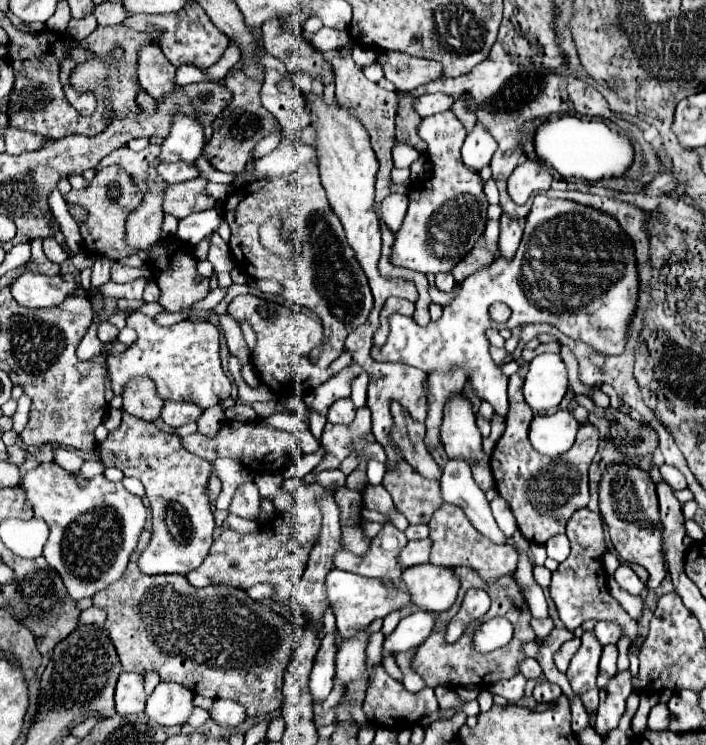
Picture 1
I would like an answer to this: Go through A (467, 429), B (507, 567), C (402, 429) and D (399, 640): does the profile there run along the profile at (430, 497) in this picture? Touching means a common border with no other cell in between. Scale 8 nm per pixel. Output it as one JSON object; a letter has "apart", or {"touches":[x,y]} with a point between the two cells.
{"A":"apart","B":{"touches":[434,512]},"C":{"touches":[419,472]},"D":"apart"}

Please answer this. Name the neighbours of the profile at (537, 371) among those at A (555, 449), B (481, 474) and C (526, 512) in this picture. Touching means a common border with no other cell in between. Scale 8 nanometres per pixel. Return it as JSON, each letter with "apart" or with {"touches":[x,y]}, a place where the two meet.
{"A":{"touches":[546,412]},"B":"apart","C":{"touches":[522,392]}}

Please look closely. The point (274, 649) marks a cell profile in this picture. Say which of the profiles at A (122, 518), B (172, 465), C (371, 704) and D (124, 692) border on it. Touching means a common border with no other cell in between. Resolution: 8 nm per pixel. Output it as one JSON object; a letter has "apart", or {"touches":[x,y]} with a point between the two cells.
{"A":{"touches":[126,566]},"B":{"touches":[153,574]},"C":"apart","D":{"touches":[133,671]}}

